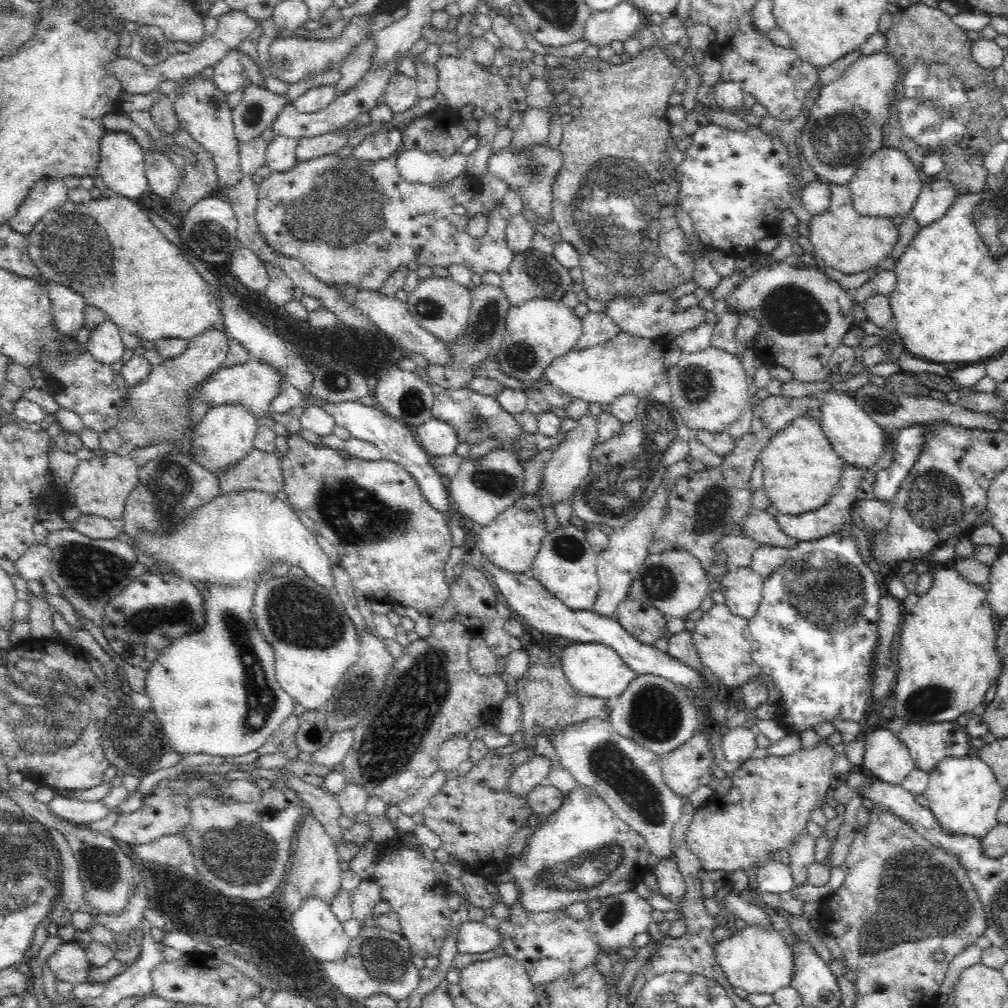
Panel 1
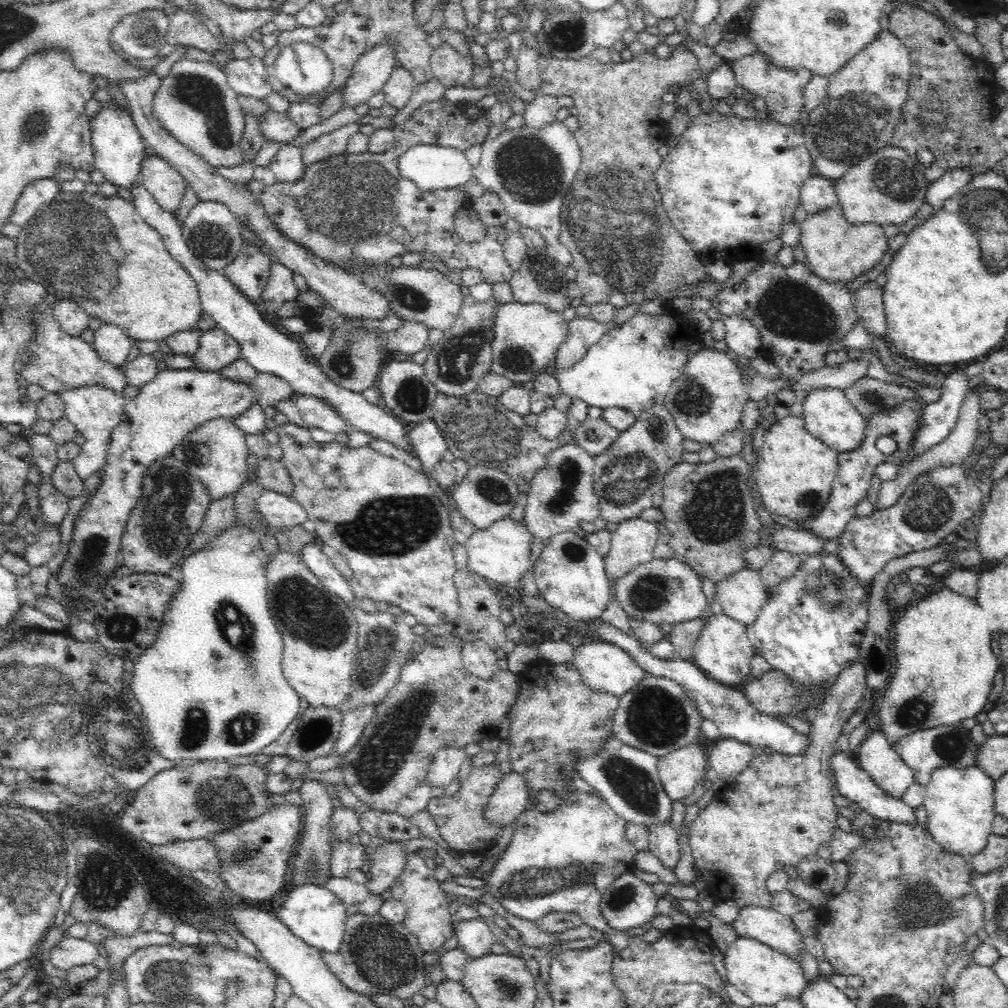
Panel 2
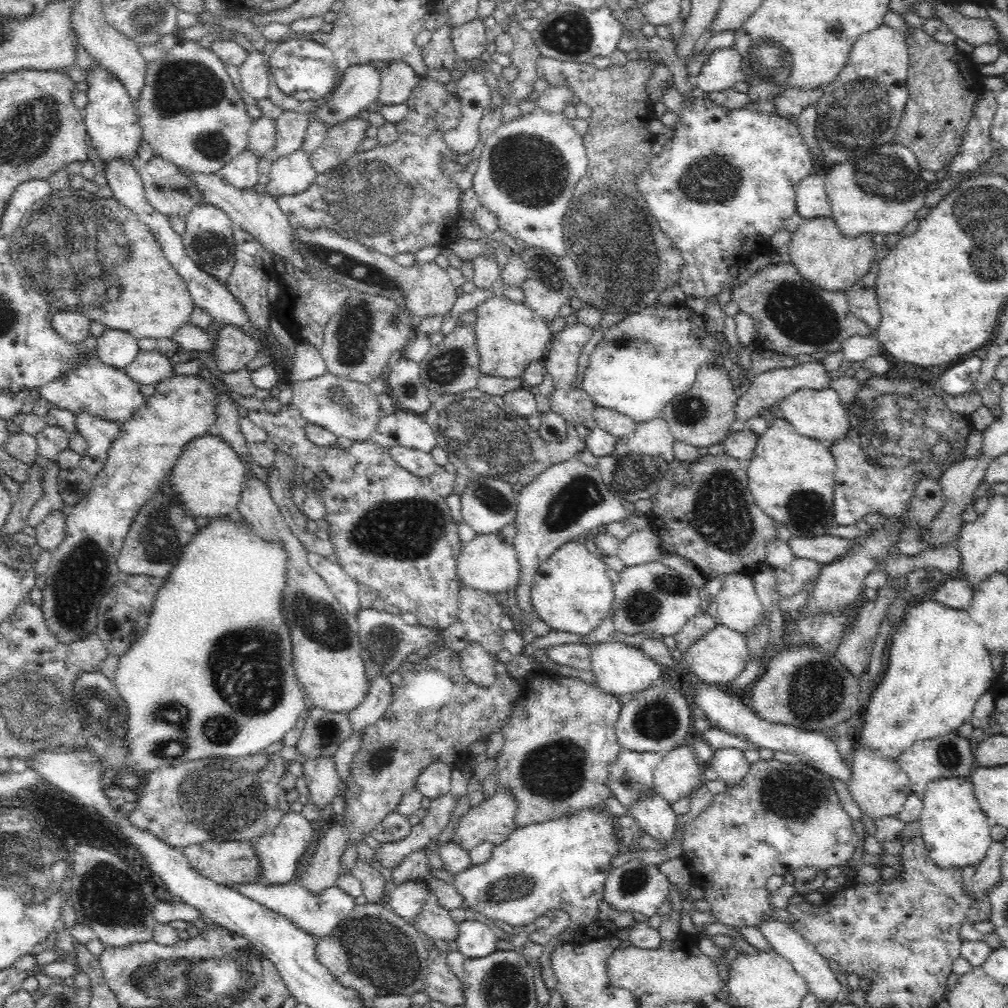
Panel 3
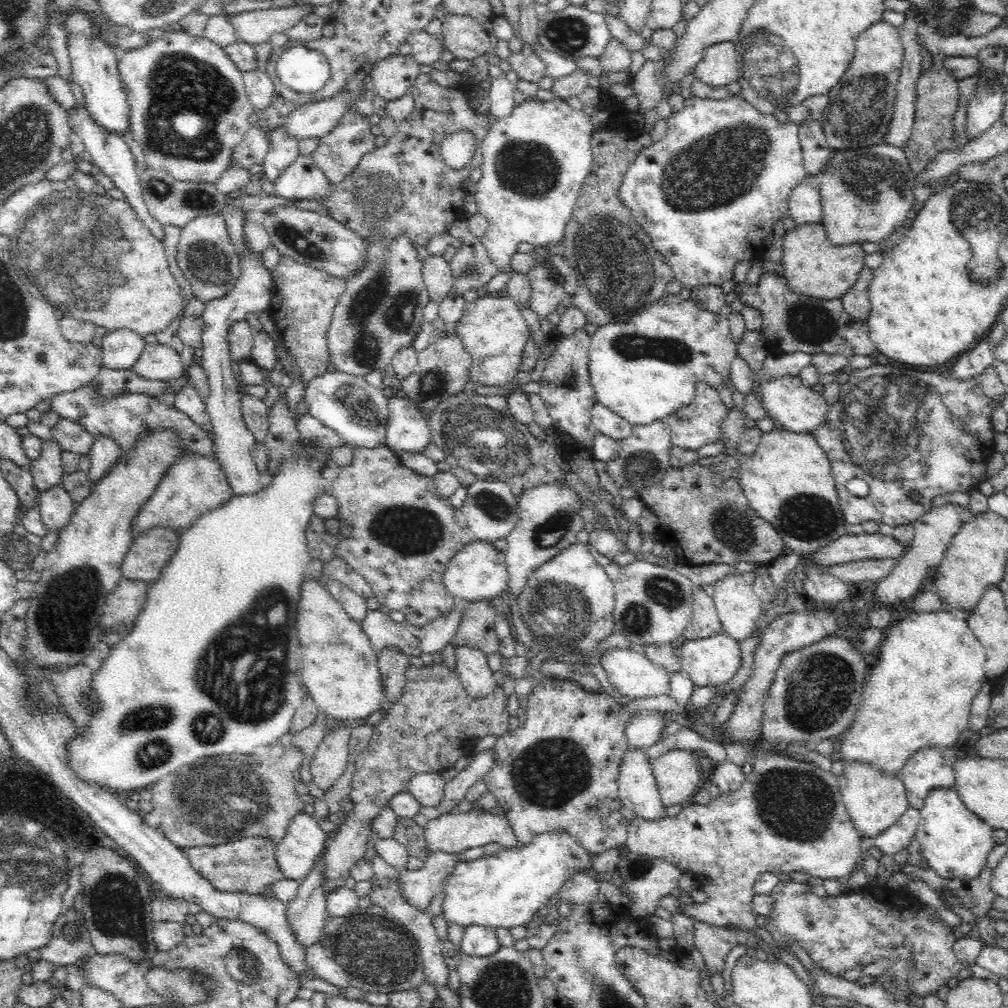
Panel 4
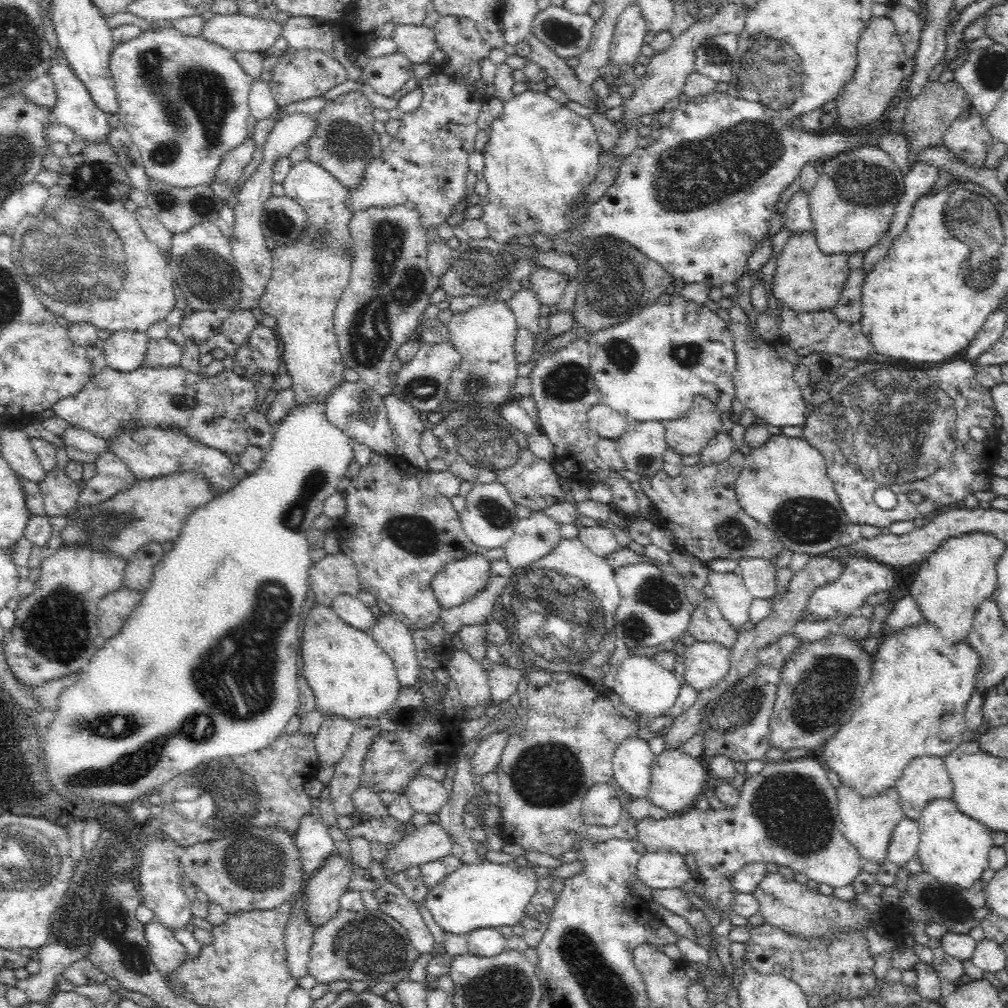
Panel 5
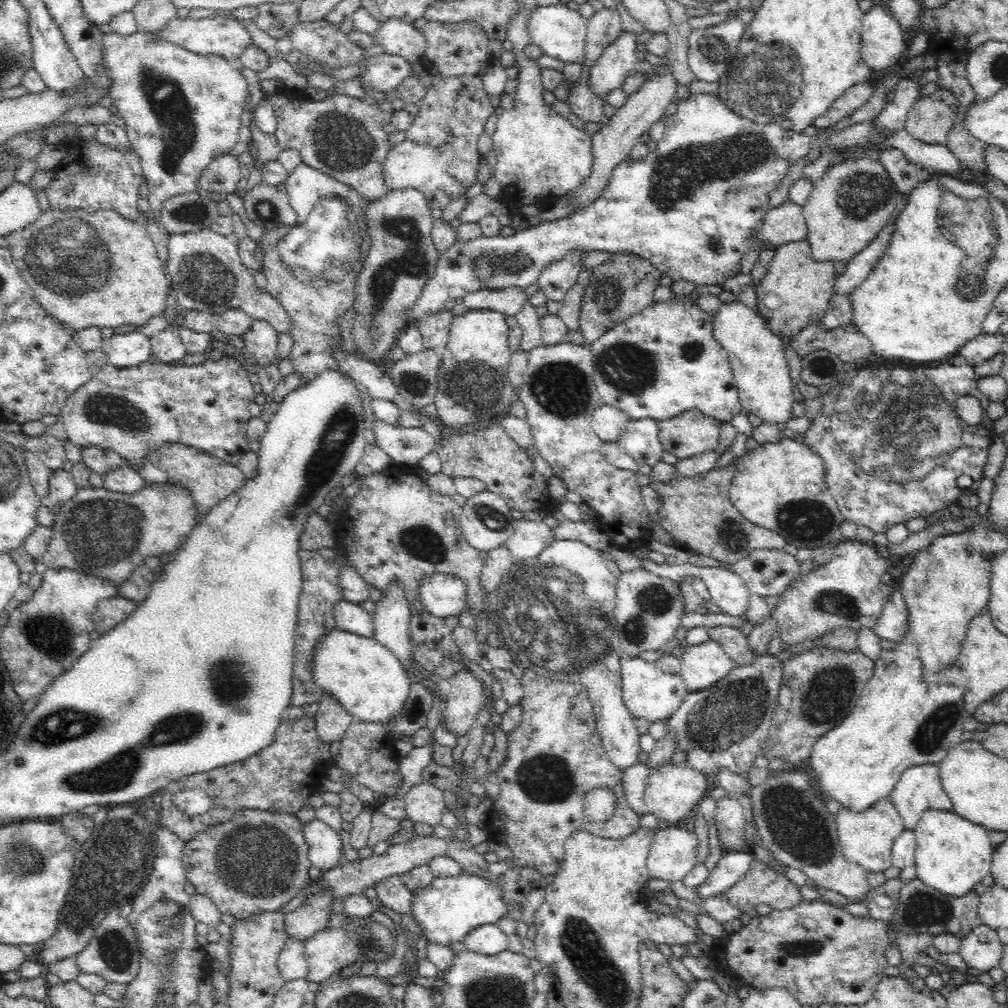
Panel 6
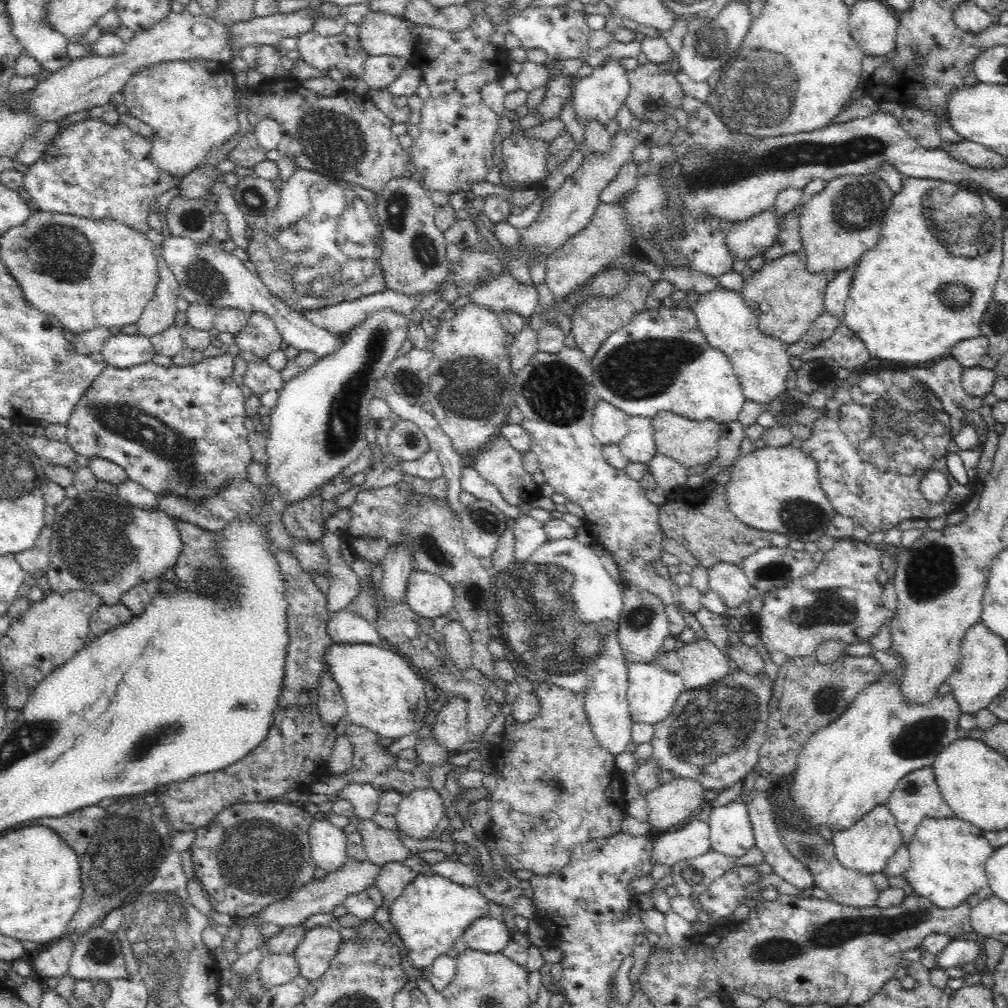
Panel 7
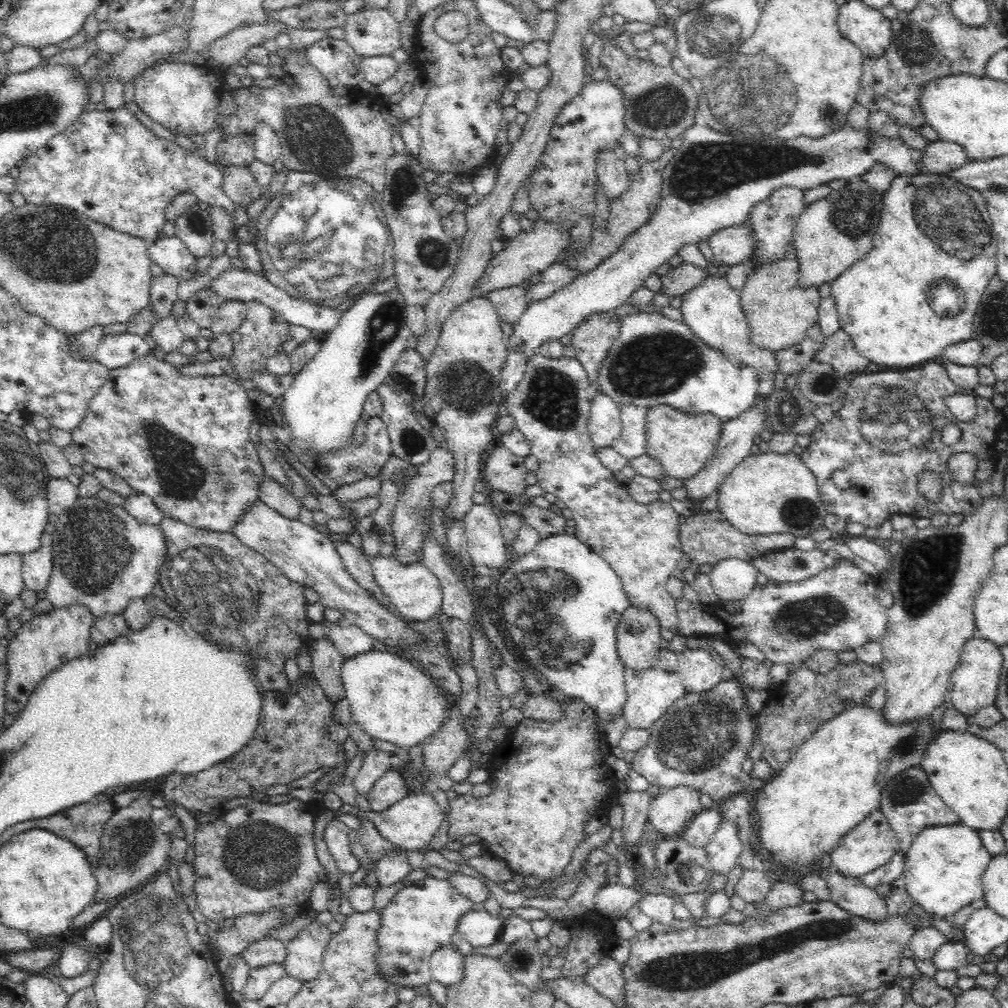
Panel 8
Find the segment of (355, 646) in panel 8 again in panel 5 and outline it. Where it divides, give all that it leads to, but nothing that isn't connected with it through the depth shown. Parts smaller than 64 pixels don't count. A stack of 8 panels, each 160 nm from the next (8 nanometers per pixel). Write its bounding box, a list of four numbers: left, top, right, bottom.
[330,594,375,633]

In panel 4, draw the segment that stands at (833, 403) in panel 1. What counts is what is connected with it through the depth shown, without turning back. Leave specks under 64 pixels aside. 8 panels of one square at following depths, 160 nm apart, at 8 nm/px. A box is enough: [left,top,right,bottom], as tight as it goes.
[758,373,829,433]

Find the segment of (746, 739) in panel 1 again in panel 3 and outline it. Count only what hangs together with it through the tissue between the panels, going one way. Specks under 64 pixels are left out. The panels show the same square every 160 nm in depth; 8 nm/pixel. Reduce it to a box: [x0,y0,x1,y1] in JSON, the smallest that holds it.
[707,748,751,787]

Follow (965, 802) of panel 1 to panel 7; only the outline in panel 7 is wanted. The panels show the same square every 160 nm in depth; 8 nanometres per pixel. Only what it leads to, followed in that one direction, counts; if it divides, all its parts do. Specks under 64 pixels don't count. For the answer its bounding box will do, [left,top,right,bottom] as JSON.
[904,818,995,909]

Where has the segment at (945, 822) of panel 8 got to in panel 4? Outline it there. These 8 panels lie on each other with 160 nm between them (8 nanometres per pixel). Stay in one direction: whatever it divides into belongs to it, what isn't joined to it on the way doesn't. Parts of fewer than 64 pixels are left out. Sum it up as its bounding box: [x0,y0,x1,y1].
[898,747,956,810]

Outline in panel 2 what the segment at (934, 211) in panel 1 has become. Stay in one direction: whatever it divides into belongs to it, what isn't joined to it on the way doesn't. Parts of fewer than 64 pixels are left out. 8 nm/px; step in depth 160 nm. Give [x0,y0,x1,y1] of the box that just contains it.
[925,166,974,211]

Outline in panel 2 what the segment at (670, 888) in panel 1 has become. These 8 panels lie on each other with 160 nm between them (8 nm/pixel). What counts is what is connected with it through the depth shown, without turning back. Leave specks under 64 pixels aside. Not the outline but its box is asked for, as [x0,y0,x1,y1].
[648,821,680,869]

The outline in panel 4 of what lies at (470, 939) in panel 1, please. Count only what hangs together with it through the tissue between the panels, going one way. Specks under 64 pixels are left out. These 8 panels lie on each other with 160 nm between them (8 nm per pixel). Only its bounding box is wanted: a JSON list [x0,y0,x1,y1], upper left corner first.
[460,925,501,957]

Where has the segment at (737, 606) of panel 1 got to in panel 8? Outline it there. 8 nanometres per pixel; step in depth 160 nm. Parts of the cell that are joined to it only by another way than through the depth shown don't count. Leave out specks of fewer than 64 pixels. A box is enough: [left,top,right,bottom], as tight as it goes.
[709,559,759,600]

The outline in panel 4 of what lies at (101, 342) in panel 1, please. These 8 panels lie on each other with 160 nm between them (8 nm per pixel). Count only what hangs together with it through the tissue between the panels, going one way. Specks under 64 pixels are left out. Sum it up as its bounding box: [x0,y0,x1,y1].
[102,329,146,370]

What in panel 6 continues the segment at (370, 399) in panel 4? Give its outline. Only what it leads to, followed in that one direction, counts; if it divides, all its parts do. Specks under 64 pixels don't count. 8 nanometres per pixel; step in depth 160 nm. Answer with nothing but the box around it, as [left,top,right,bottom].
[373,420,437,468]

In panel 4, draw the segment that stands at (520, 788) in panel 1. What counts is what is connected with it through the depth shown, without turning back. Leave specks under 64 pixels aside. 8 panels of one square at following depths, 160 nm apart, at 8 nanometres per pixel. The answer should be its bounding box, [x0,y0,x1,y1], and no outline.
[423,808,518,854]

